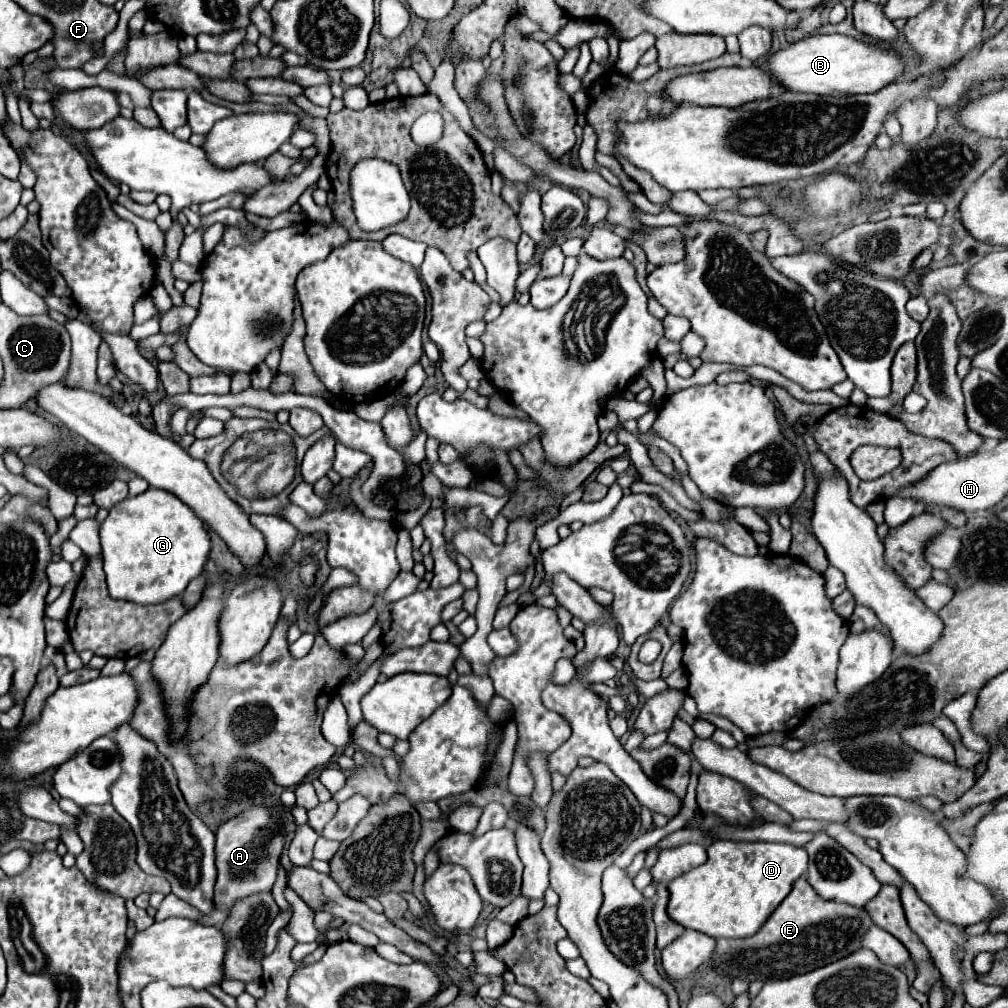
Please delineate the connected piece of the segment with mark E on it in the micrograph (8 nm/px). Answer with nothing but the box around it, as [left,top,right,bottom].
[711,877,873,983]

